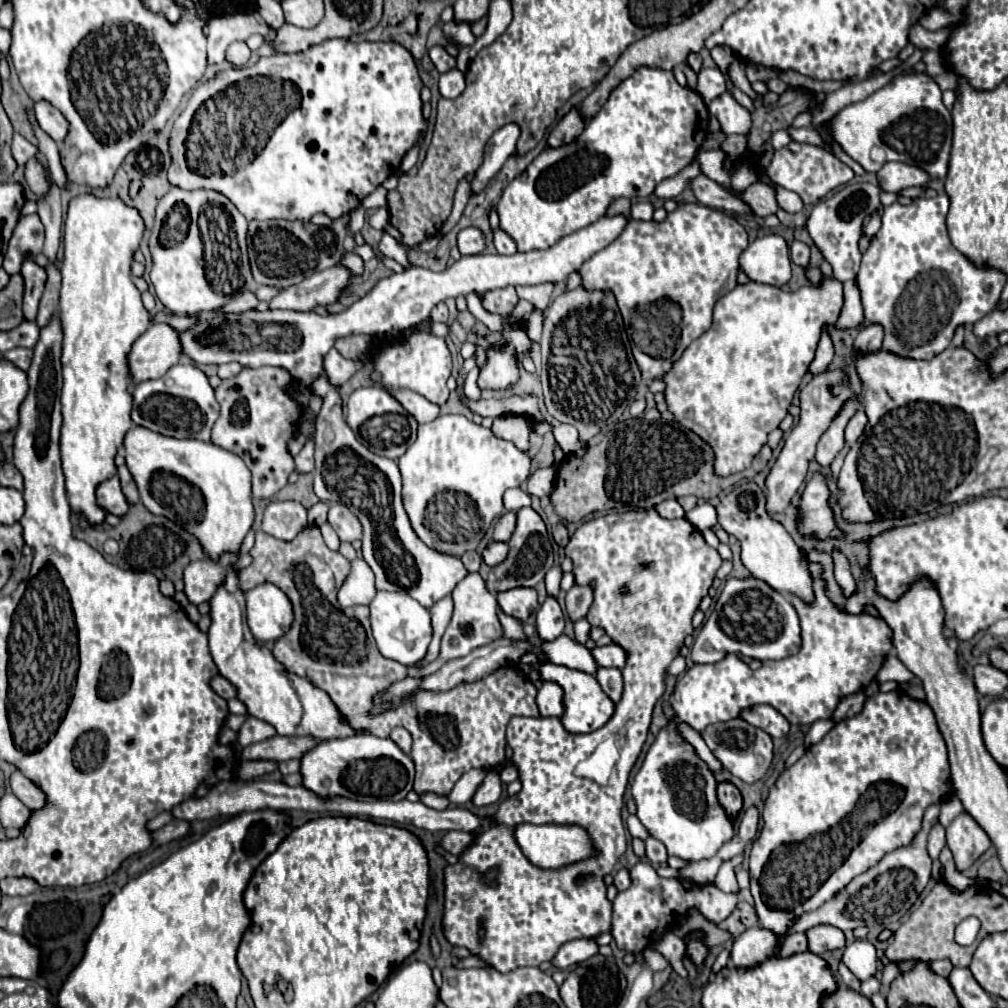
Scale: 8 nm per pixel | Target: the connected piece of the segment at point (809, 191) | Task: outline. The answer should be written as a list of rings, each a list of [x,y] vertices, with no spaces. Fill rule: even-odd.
[[[789,142],[781,150],[775,150],[767,168],[761,168],[759,172],[767,176],[773,184],[799,194],[803,204],[817,204],[827,192],[849,182],[855,176],[849,166],[845,166],[839,158],[835,158],[825,148],[815,144],[801,144],[801,142]]]

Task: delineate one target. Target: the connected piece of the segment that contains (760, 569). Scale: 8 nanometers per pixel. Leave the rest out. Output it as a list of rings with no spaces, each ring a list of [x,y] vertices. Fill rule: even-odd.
[[[743,482],[729,492],[717,506],[719,524],[741,542],[741,562],[759,580],[767,582],[773,590],[783,594],[797,594],[805,602],[813,600],[811,576],[799,554],[799,546],[789,532],[767,514],[767,492],[755,482]]]

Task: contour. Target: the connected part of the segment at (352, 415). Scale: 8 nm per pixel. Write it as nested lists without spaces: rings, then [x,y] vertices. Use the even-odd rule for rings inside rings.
[[[369,386],[369,388],[359,388],[349,396],[347,402],[347,424],[351,430],[359,436],[359,426],[367,422],[373,416],[379,414],[401,414],[407,416],[403,406],[383,388],[379,386]]]

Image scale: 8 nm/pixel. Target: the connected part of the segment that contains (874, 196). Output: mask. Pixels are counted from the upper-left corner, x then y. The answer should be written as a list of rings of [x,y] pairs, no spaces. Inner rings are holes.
[[[861,182],[861,184],[847,184],[843,190],[835,192],[831,198],[821,200],[807,220],[807,232],[813,238],[815,246],[821,250],[825,260],[833,266],[833,274],[839,282],[853,280],[859,272],[861,252],[859,252],[859,238],[863,234],[863,220],[881,206],[879,188]]]

